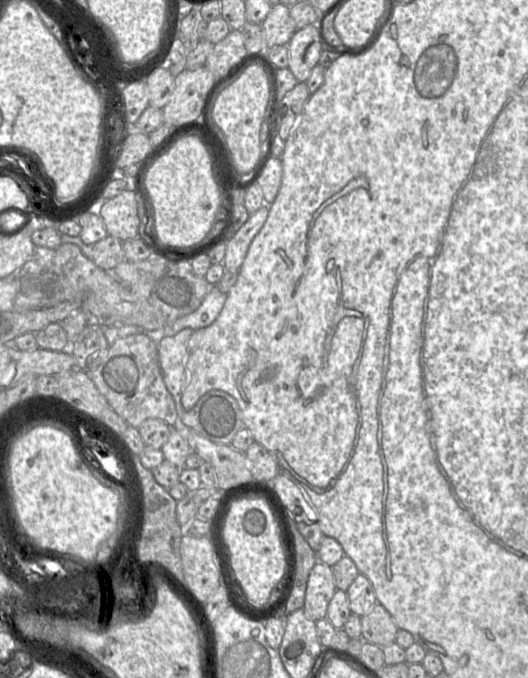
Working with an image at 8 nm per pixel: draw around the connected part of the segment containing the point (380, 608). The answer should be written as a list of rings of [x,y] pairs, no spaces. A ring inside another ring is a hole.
[[[381,603],[361,617],[361,633],[363,641],[380,647],[392,644],[396,640],[399,628],[393,617]]]

